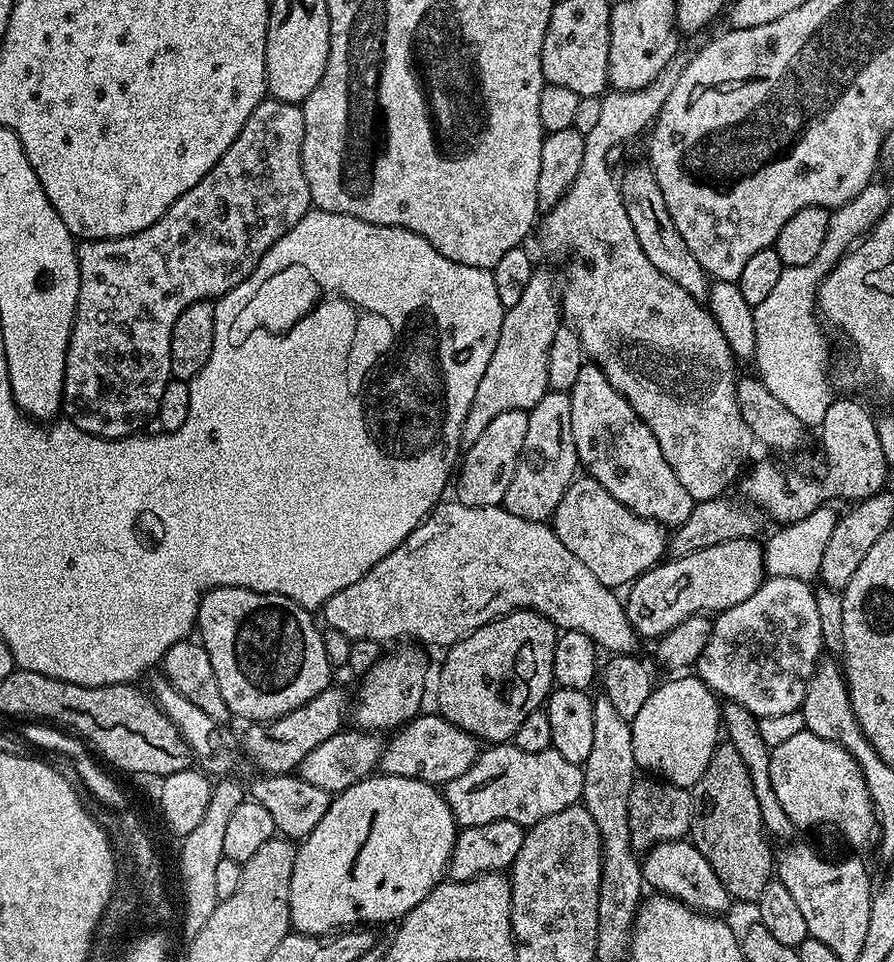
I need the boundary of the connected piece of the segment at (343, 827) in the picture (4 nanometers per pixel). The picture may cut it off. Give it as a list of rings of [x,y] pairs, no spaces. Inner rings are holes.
[[[387,774],[369,775],[360,780],[357,784],[352,784],[346,791],[339,793],[329,803],[326,814],[318,826],[314,826],[312,833],[303,837],[296,853],[296,861],[292,867],[292,877],[290,878],[290,890],[288,891],[288,914],[290,924],[297,933],[305,936],[323,937],[331,928],[343,929],[345,926],[352,926],[355,920],[392,920],[407,916],[410,909],[420,904],[425,896],[432,891],[434,885],[441,879],[440,871],[445,871],[450,860],[450,853],[454,843],[454,817],[451,808],[448,807],[447,800],[433,785],[425,780],[410,776],[389,776]]]

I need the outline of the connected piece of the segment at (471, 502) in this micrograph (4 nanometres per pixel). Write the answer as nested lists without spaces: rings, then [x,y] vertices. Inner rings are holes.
[[[510,409],[498,414],[490,426],[479,435],[478,440],[467,445],[464,461],[460,464],[460,477],[455,477],[455,499],[471,508],[495,508],[503,505],[504,496],[508,493],[510,482],[514,478],[516,463],[522,450],[522,442],[526,442],[526,426],[528,412]]]

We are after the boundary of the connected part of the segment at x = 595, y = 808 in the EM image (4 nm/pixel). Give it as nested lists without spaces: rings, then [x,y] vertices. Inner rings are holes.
[[[600,698],[593,703],[594,710],[594,742],[590,746],[588,759],[584,761],[584,794],[583,807],[594,818],[594,822],[600,827],[602,848],[605,853],[616,852],[622,859],[628,860],[632,856],[630,841],[630,829],[628,827],[628,795],[632,793],[634,777],[638,772],[637,762],[632,749],[632,726],[629,721],[622,718],[614,710],[607,698]],[[604,816],[620,816],[620,820],[608,820]]]

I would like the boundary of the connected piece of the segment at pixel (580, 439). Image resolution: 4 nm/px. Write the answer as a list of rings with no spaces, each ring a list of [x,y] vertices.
[[[592,362],[585,363],[584,369],[578,373],[578,382],[574,382],[570,395],[570,422],[576,439],[579,463],[592,471],[589,472],[591,479],[597,480],[614,499],[646,520],[654,520],[664,526],[676,526],[690,518],[694,505],[691,494],[686,490],[686,486],[682,486],[682,482],[678,482],[678,474],[670,470],[670,462],[666,462],[662,446],[658,446],[658,438],[654,438],[650,426],[641,422],[640,416],[628,404],[627,398],[608,381],[603,368]]]

